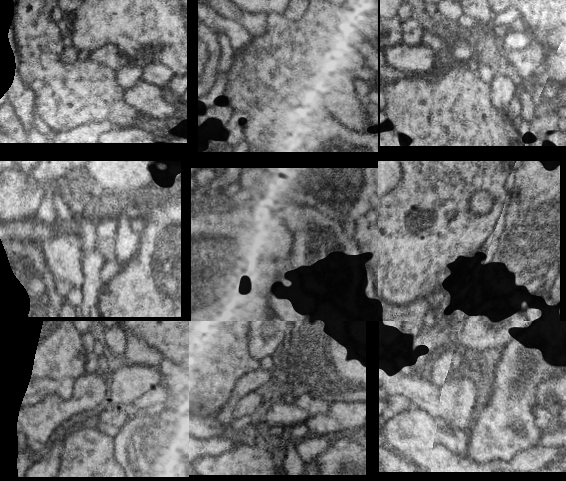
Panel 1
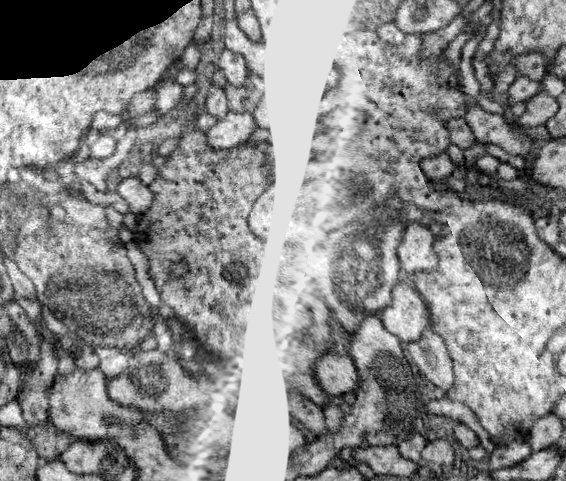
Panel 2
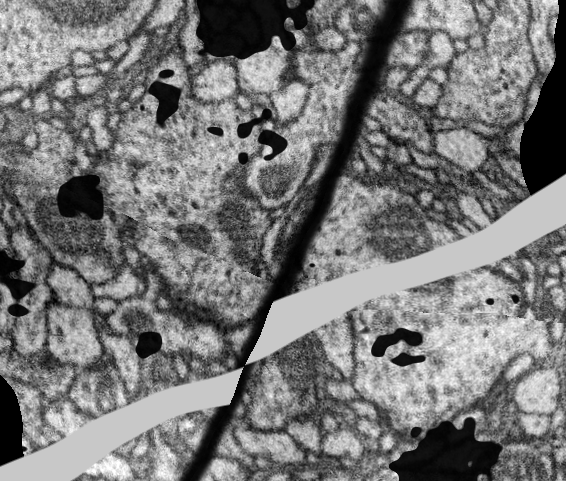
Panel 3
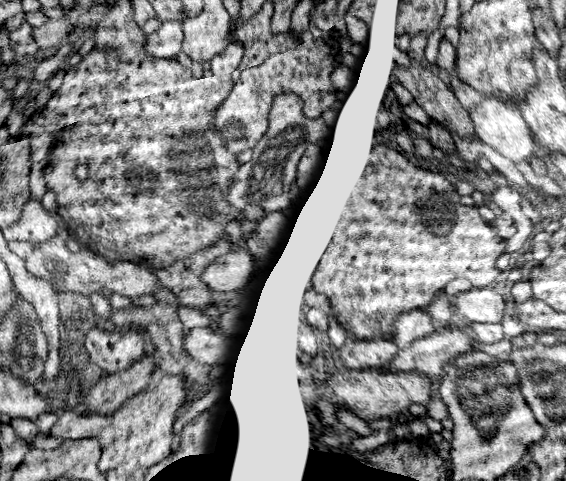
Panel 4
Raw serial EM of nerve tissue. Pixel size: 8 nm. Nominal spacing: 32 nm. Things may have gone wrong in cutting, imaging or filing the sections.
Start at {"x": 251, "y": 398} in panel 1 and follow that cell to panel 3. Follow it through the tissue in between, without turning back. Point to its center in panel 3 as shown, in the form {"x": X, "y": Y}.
{"x": 367, "y": 428}

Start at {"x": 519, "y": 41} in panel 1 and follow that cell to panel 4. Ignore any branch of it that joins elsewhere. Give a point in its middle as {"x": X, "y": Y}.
{"x": 54, "y": 34}

